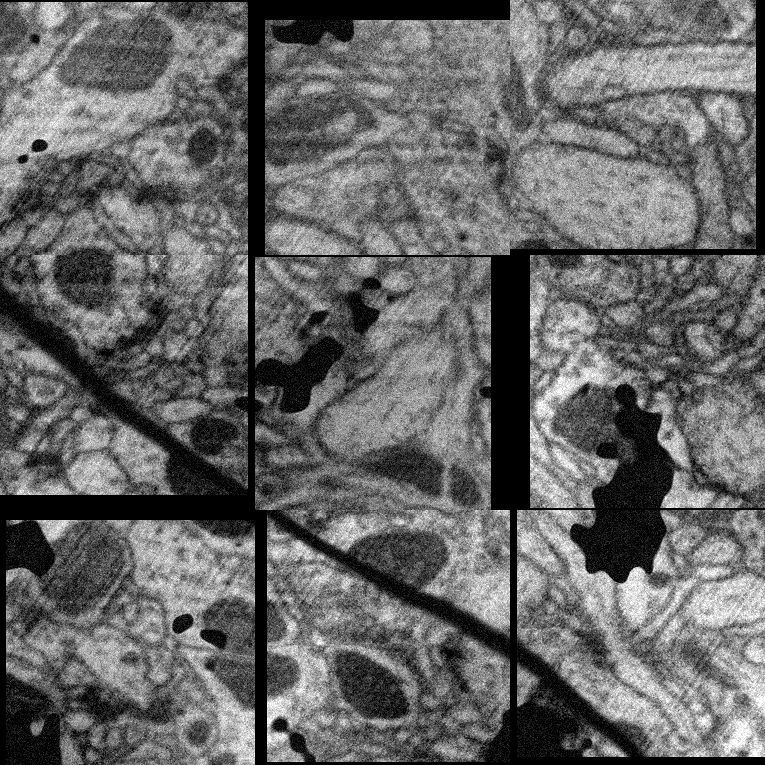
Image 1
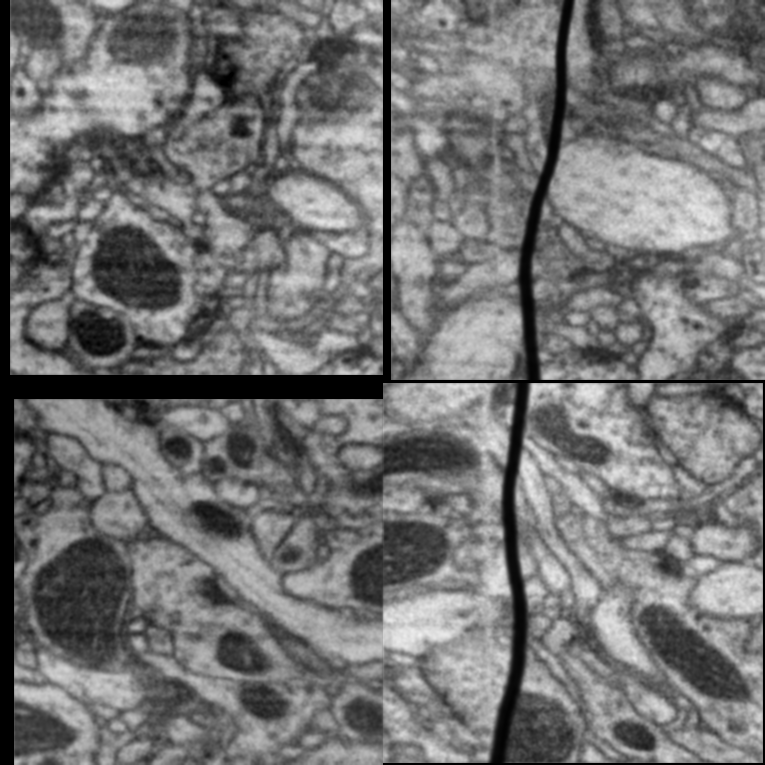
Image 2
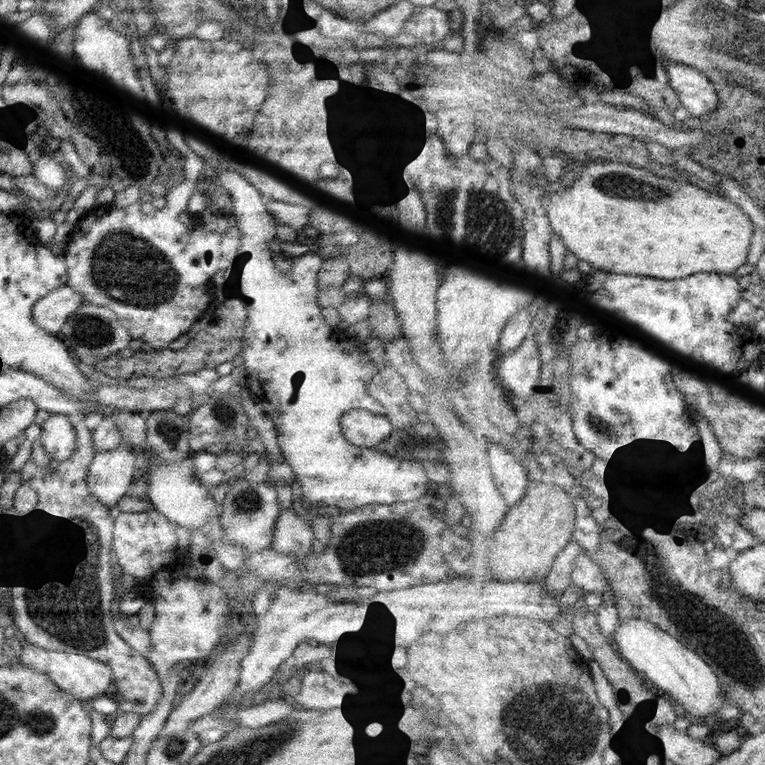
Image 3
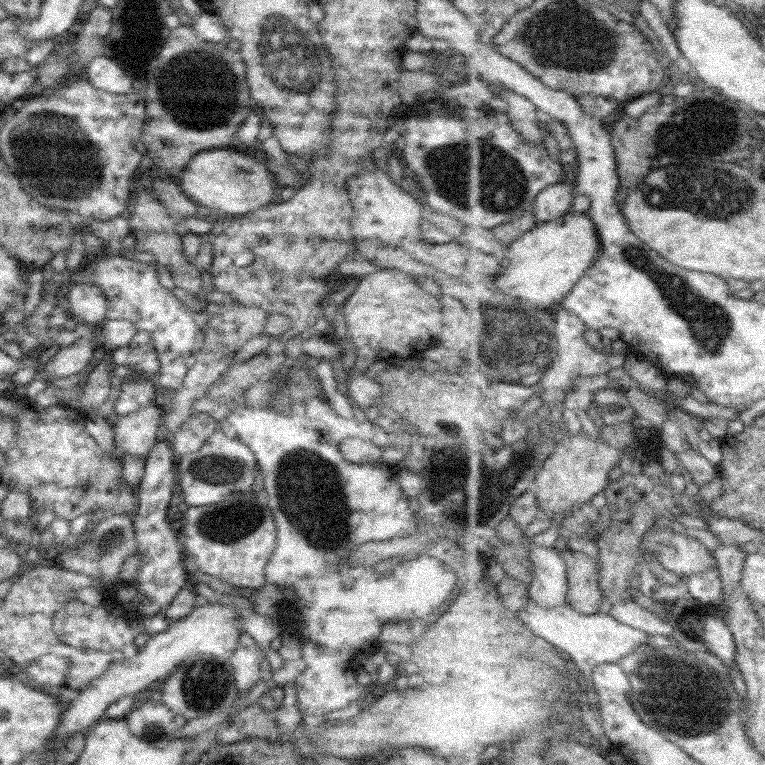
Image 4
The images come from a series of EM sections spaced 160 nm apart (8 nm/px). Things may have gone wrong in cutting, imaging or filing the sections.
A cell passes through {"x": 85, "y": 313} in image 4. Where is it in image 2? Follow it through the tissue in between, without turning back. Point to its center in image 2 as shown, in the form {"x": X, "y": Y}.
{"x": 47, "y": 325}

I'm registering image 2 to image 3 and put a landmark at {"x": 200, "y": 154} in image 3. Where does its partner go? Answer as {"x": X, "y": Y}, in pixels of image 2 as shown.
{"x": 205, "y": 172}

